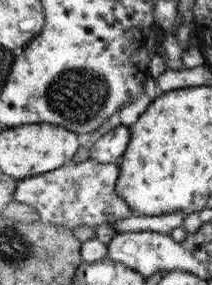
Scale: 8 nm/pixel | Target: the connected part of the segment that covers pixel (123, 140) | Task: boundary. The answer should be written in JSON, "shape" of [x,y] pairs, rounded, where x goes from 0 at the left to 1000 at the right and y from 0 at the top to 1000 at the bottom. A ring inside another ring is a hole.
{"shape":[[[561,439],[524,453],[425,516],[420,554],[491,575],[561,579],[613,491],[608,470],[608,446],[594,442]]]}

